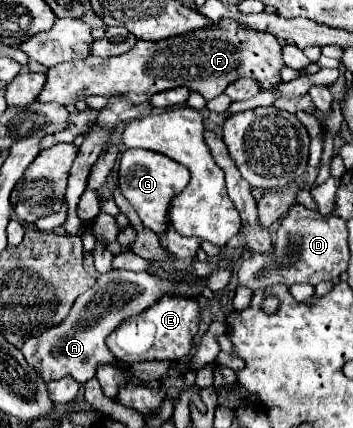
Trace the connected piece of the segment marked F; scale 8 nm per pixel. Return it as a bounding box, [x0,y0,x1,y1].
[40,20,284,104]

